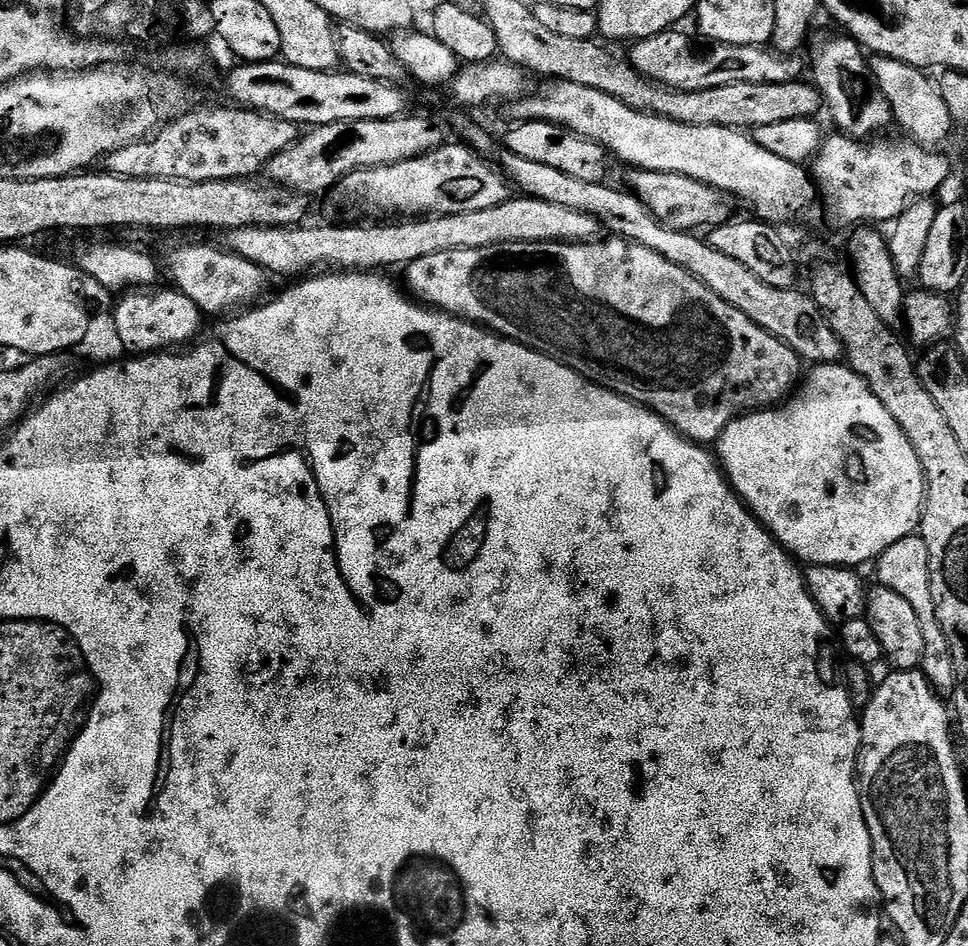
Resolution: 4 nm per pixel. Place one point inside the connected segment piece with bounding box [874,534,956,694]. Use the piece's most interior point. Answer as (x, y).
(903, 567)

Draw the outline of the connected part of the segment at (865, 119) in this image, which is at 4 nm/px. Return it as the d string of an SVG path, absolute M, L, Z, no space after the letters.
M839 35L832 36L817 46L816 53L812 56L812 64L810 60L810 80L820 91L826 112L828 108L833 122L840 127L837 129L843 135L851 136L853 140L864 142L877 135L876 123L879 120L886 122L892 120L892 111L882 90L876 85L872 65L865 49L861 48L851 36Z

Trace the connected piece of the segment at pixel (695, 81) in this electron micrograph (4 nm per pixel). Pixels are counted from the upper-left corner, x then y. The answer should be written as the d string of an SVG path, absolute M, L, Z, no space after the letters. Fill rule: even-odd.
M669 30L652 36L649 40L637 40L631 45L630 63L647 80L672 88L676 92L697 92L718 86L734 86L738 82L762 82L781 84L801 79L806 64L796 54L785 54L768 46L734 46L733 44L712 44L696 52L692 40L683 36L680 30Z

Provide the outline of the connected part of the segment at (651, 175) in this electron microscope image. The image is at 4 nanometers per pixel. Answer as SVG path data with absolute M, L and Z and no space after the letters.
M636 170L631 174L633 175L632 184L630 184L631 191L635 192L636 197L648 207L655 220L674 230L679 232L704 230L709 226L728 223L733 215L732 208L728 205L729 197L725 193L719 192L717 188L711 188L708 184L698 182L694 178L686 178L682 174L643 170Z

